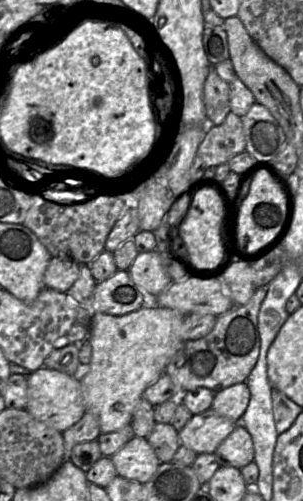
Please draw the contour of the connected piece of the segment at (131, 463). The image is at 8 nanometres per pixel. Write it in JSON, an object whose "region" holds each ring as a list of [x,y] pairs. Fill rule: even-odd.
{"region":[[[134,436],[111,459],[118,476],[146,484],[156,473],[160,461],[147,438]]]}

